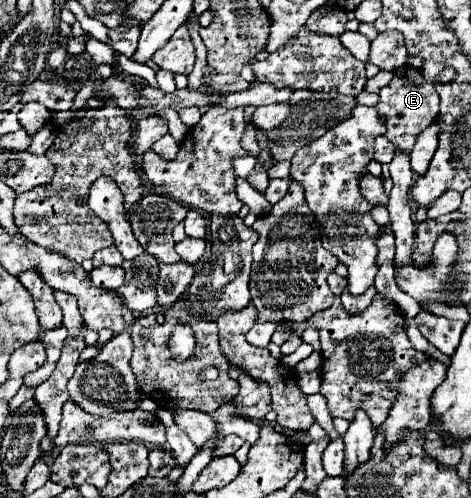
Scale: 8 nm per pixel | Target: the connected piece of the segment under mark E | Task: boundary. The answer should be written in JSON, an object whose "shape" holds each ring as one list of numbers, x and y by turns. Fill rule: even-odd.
{"shape":[[405,64,401,68,397,68,393,72,393,80,389,86,379,90,379,102,377,102,377,112,381,116,381,120,385,120,387,132,385,138,399,150,409,154,413,144,415,144,415,136,425,130,435,118,437,118,437,108,439,108,439,96,433,88,431,82,427,82,419,70,415,70,413,66]]}

